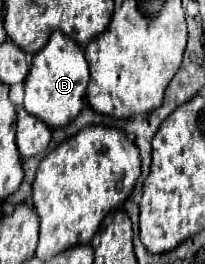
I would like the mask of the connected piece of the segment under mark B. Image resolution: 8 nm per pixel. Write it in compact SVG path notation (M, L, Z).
M53 31L49 43L41 51L37 51L37 55L33 55L29 75L23 81L25 91L23 107L27 113L35 115L49 127L63 127L69 121L73 121L81 111L87 83L89 83L89 65L85 61L81 47L73 39L69 39L69 35Z

